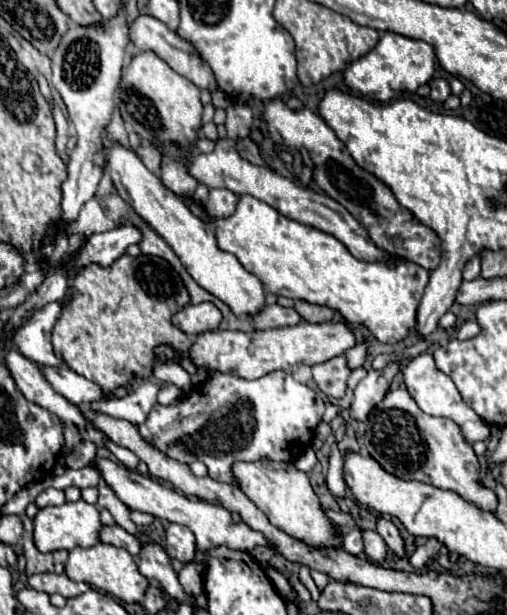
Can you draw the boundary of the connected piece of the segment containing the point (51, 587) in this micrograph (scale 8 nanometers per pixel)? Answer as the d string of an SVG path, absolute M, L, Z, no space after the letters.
M52 573L52 575L30 575L28 585L34 587L36 591L44 591L48 595L60 593L66 599L76 597L80 593L86 593L90 589L88 583L76 583L76 581L68 579L66 575L56 575L56 573Z

